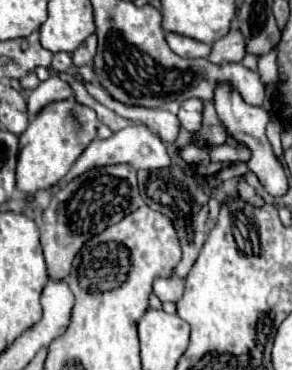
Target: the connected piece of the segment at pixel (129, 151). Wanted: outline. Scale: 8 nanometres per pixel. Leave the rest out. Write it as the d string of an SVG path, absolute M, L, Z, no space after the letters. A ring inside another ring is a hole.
M130 124L118 132L114 132L110 138L106 140L94 140L84 152L82 156L74 162L72 170L68 172L66 180L72 180L74 176L80 176L82 172L96 168L96 166L108 166L108 164L130 164L134 168L166 168L170 166L170 156L166 152L164 142L160 140L158 134L154 134L148 126L144 124Z

